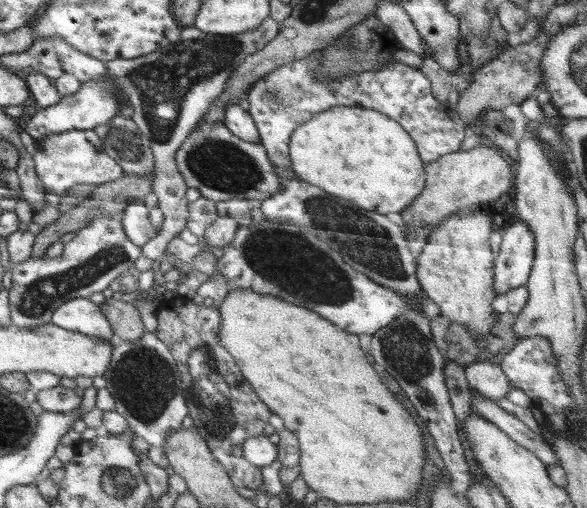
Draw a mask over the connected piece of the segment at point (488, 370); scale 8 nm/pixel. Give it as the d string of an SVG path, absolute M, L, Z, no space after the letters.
M472 362L465 368L470 388L492 400L504 398L510 391L510 381L499 364Z

